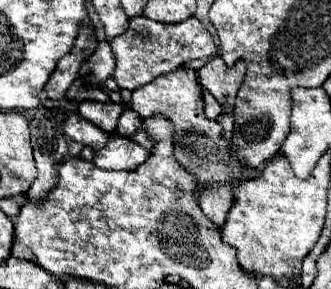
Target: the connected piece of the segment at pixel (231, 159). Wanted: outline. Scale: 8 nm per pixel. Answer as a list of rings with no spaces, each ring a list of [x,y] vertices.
[[[179,66],[177,70],[169,74],[157,76],[153,82],[143,84],[133,90],[131,106],[135,112],[141,114],[141,118],[163,114],[171,118],[175,124],[175,156],[177,160],[197,176],[199,186],[211,184],[211,182],[231,182],[243,180],[243,178],[255,178],[259,172],[249,170],[235,152],[227,150],[225,140],[221,138],[221,124],[215,120],[209,120],[203,112],[203,88],[199,86],[199,80],[195,76],[195,70]]]

